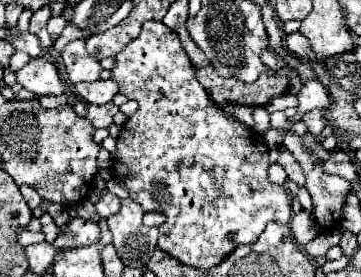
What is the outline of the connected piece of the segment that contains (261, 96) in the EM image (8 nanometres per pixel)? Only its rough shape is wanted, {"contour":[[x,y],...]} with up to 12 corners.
{"contour":[[194,66],[214,104],[266,106],[288,92],[288,70],[252,84]]}

